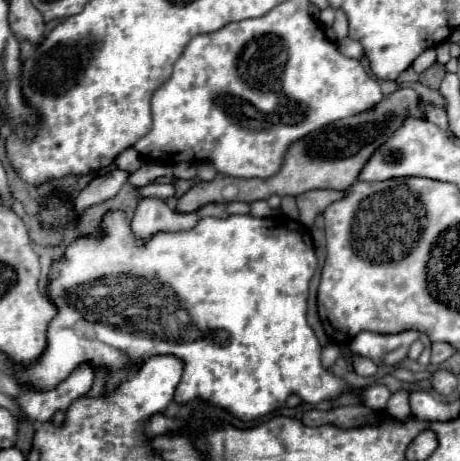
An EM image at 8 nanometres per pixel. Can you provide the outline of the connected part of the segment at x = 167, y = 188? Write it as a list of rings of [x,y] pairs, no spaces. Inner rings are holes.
[[[149,183],[137,189],[137,197],[159,197],[161,201],[167,201],[175,197],[175,187],[171,183]]]

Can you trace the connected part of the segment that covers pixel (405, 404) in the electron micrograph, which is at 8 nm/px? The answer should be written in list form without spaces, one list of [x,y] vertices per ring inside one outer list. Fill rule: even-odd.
[[[399,389],[391,395],[387,407],[385,407],[385,413],[393,419],[407,419],[411,415],[411,409],[409,409],[409,391],[407,389]]]

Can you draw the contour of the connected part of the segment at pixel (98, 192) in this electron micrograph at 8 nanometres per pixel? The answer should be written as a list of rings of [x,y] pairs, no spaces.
[[[113,169],[107,175],[95,177],[77,197],[75,197],[75,209],[85,211],[91,205],[97,205],[101,201],[107,201],[117,195],[121,185],[127,181],[129,173],[123,169]]]

